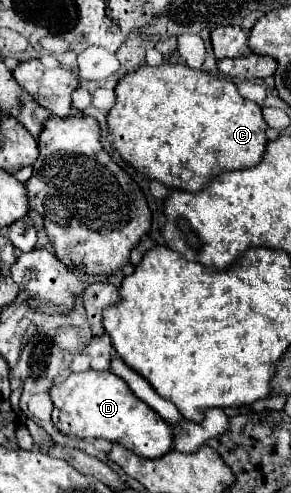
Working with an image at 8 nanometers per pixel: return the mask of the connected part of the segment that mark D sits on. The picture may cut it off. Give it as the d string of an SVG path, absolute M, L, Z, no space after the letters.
M90 369L84 373L70 373L64 381L50 389L50 397L54 403L52 423L64 435L78 439L106 439L130 449L144 459L160 459L172 451L172 427L144 401L140 401L112 371Z

